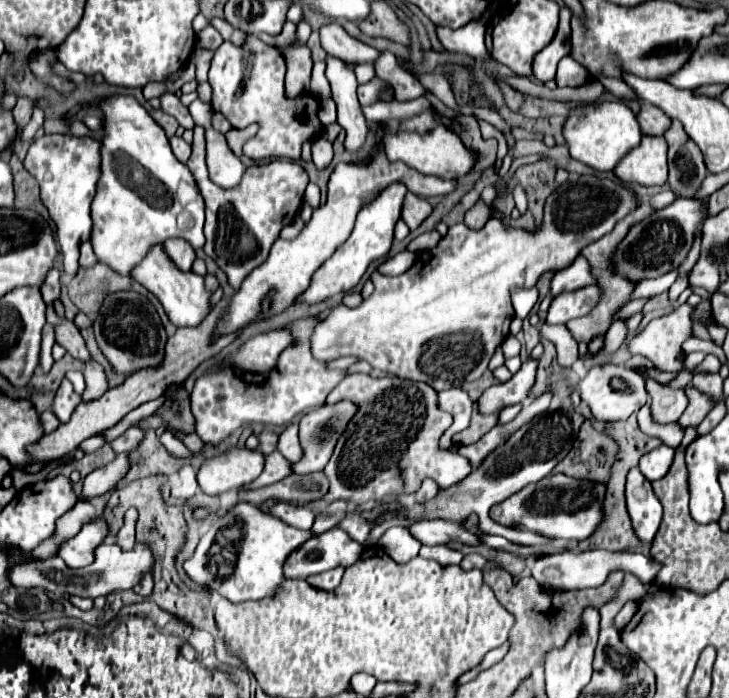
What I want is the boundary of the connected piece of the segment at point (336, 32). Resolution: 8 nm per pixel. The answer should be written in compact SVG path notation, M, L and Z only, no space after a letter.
M328 23L320 27L320 43L328 55L338 57L352 65L374 63L374 59L378 57L378 51L374 47L350 37L338 23Z

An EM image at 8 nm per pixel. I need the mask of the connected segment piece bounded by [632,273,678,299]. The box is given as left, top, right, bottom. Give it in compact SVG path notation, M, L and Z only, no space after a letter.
M666 273L666 275L660 275L658 279L646 279L646 281L636 285L636 289L632 293L632 299L638 299L638 297L656 297L656 295L668 291L670 283L674 283L676 277L678 277L678 273Z

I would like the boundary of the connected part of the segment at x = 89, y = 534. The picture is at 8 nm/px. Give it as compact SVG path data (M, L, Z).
M94 519L94 523L84 525L76 537L58 549L58 557L62 557L70 569L86 567L94 561L94 549L106 539L106 535L108 523L104 519Z

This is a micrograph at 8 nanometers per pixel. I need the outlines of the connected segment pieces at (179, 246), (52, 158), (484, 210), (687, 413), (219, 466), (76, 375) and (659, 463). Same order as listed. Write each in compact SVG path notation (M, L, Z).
M166 239L164 249L180 271L190 271L192 261L196 259L194 249L190 247L190 243L186 243L184 239Z
M44 135L30 143L24 169L34 175L40 187L40 199L46 205L50 219L56 223L58 245L64 255L64 271L76 275L78 245L90 237L90 205L100 173L100 143L94 137L72 135Z
M478 199L474 203L474 207L466 213L464 223L468 227L472 227L472 229L482 229L486 225L486 221L492 217L492 213L494 213L494 207L492 205L486 205L482 199Z
M688 385L684 391L689 404L677 422L683 428L698 426L713 408L713 402L707 394L701 393L694 385Z
M230 447L222 455L204 459L196 479L206 495L220 495L258 479L264 469L264 455L258 449Z
M68 371L68 373L66 373L66 379L72 383L74 393L78 393L78 395L84 393L86 385L84 385L84 375L82 375L82 371Z
M660 445L660 447L652 449L650 453L642 455L642 459L638 463L638 469L642 471L642 475L648 481L656 481L656 479L662 479L662 475L668 473L668 469L672 465L672 459L674 459L674 449L666 447L666 445Z

